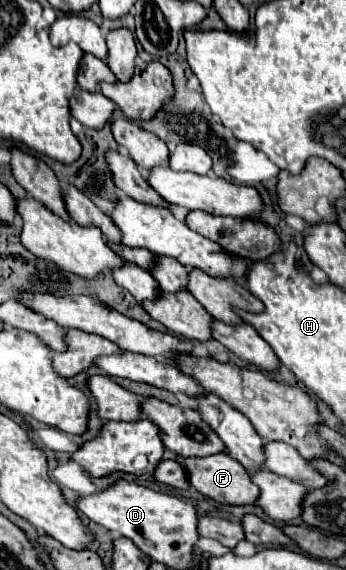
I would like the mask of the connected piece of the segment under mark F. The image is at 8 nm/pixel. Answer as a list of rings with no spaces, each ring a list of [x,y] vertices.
[[[214,454],[214,456],[206,456],[206,458],[184,458],[184,456],[176,456],[174,458],[180,466],[186,468],[186,472],[190,472],[190,484],[204,496],[220,502],[220,504],[254,504],[254,500],[258,498],[258,486],[250,480],[250,474],[246,474],[246,468],[226,456],[226,454]]]

